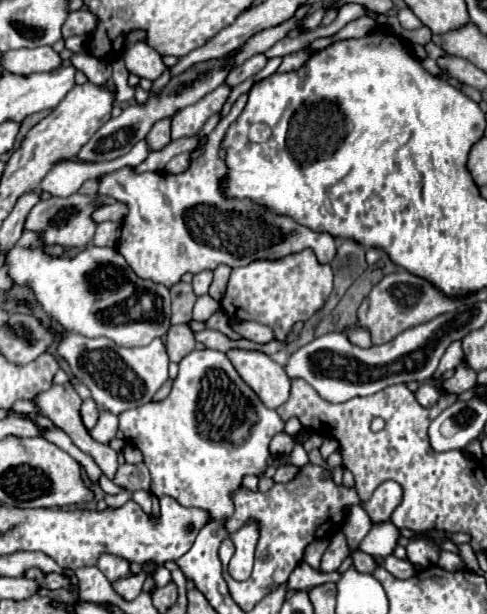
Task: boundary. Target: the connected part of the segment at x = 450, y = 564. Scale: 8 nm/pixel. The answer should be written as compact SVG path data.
M440 552L440 558L438 558L438 566L440 568L446 568L446 570L458 570L458 568L464 568L464 562L462 562L462 558L458 556L458 554L454 554L454 552Z

